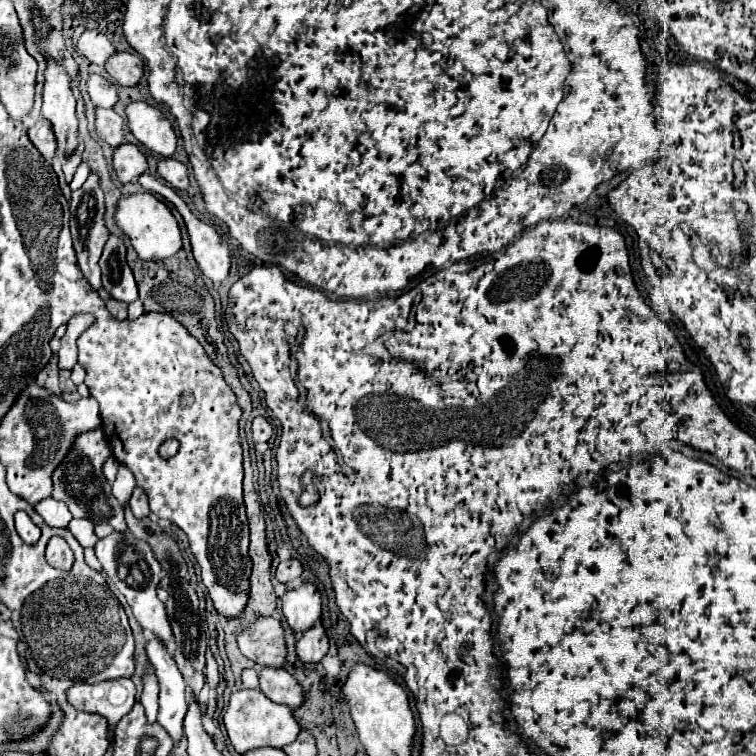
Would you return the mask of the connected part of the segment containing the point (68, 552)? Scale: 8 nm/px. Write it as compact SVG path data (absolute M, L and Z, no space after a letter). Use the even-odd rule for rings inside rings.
M54 537L54 543L46 545L46 561L58 569L70 569L74 563L74 553L62 537Z

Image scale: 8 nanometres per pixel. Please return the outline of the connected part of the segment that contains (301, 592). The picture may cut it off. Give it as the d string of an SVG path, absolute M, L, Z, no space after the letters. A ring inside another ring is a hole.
M302 583L296 589L288 589L282 597L282 613L296 635L314 627L320 621L322 593L314 583Z

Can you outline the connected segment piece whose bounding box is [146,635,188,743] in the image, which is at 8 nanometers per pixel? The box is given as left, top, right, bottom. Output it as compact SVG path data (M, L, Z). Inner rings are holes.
M148 635L146 653L156 669L156 677L160 683L160 713L158 723L170 733L174 743L180 741L184 729L182 719L188 711L188 699L186 699L186 683L184 677L174 661L174 655L168 651L158 637Z

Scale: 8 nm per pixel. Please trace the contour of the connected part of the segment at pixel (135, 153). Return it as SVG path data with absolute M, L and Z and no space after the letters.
M126 143L114 151L114 169L120 183L130 183L148 171L148 161L136 145Z

